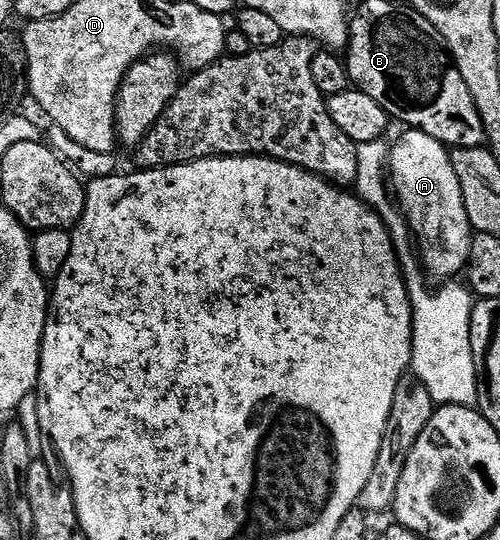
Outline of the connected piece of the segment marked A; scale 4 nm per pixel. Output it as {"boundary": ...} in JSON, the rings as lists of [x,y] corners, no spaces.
{"boundary":[[[406,129],[405,135],[392,143],[388,177],[391,190],[402,214],[409,222],[424,269],[437,280],[453,280],[469,265],[471,244],[475,237],[472,224],[463,208],[463,188],[455,176],[453,155],[435,136]]]}

